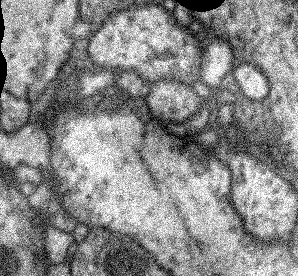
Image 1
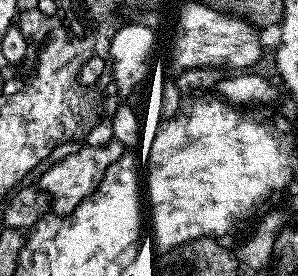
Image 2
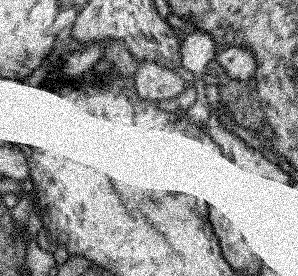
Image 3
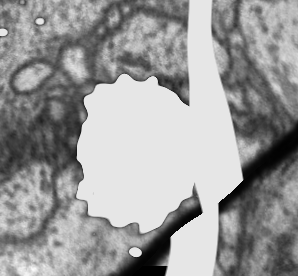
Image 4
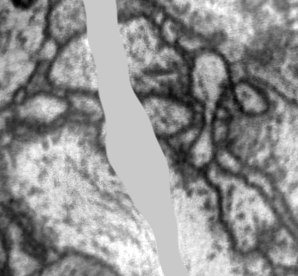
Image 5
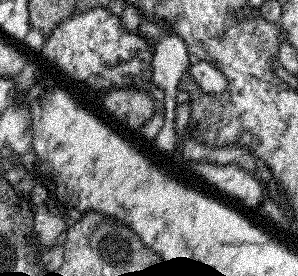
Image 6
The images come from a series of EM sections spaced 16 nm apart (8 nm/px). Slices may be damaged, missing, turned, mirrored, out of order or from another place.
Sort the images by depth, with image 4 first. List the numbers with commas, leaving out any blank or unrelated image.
4, 1, 3, 6, 5, 2

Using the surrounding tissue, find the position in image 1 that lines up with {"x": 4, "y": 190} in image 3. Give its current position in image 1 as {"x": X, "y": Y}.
{"x": 22, "y": 178}

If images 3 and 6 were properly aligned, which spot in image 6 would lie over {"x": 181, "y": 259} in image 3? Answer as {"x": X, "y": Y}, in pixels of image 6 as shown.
{"x": 192, "y": 215}

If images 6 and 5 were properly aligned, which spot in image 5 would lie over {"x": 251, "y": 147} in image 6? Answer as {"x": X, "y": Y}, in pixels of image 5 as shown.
{"x": 274, "y": 177}

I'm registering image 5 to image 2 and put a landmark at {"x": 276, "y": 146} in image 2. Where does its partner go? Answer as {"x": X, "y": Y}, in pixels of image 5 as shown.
{"x": 14, "y": 160}

